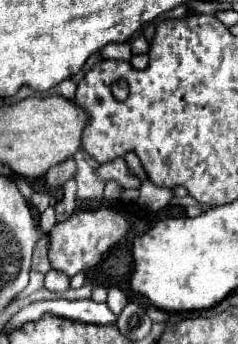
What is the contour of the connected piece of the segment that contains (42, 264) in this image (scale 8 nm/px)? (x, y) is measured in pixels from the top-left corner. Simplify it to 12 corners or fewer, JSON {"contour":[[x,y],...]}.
{"contour":[[43,237],[33,251],[33,271],[51,271],[47,241]]}

